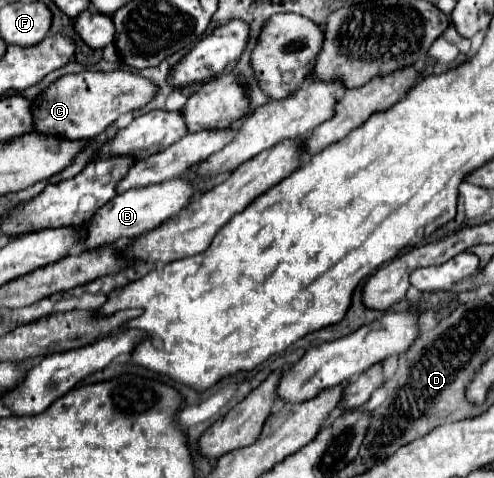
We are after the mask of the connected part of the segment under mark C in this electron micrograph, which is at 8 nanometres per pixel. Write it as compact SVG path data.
M83 70L79 74L67 74L53 82L35 102L33 120L35 130L43 134L57 134L69 140L89 140L101 134L121 114L143 108L157 94L157 84L127 72L127 70Z

